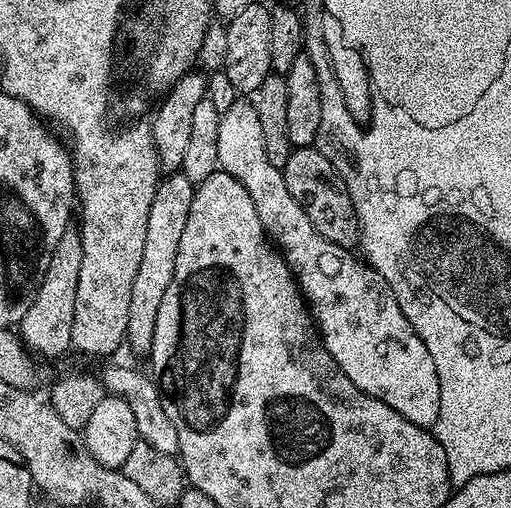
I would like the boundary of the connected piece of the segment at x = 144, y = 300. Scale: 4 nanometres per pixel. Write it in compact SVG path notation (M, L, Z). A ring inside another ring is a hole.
M167 173L159 180L159 188L157 193L153 193L153 205L149 205L149 221L145 224L145 250L141 252L141 266L137 269L137 277L133 277L133 297L129 297L129 325L127 326L126 346L131 346L131 351L135 355L150 356L151 346L153 345L153 329L157 325L157 309L161 309L161 297L165 293L165 289L169 289L169 281L173 281L173 265L177 261L177 249L181 245L181 233L185 229L185 217L189 217L189 205L193 205L193 197L195 196L196 184L189 181L189 177L185 177L182 173Z

